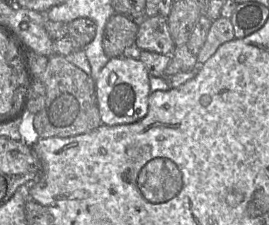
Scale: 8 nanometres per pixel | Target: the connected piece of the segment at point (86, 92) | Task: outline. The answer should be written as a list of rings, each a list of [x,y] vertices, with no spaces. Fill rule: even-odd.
[[[53,54],[48,57],[41,81],[46,89],[45,104],[34,115],[33,120],[40,139],[77,136],[88,133],[102,124],[97,106],[96,82],[83,70],[70,63],[65,56]]]

